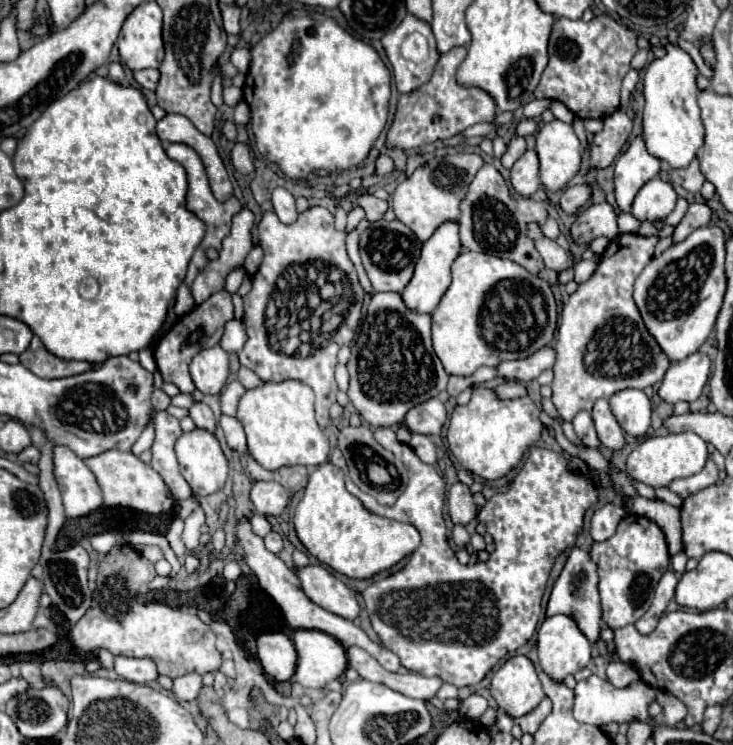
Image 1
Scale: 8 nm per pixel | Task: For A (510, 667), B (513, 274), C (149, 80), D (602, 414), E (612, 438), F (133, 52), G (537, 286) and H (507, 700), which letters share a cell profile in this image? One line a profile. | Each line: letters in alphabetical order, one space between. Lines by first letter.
A H
B G
C
D E
F

